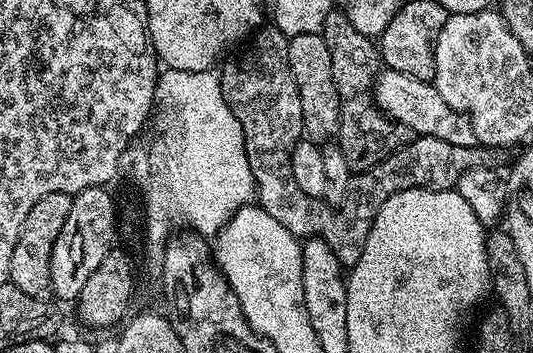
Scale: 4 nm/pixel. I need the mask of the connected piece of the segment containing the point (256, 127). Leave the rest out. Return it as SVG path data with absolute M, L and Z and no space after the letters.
M265 24L253 33L245 47L238 51L237 58L221 69L219 75L224 101L243 130L248 165L253 180L257 182L256 203L267 210L275 222L287 226L288 232L298 239L325 240L346 269L359 262L359 254L363 254L377 211L391 194L408 188L430 188L432 192L456 189L465 171L484 165L491 156L490 149L484 146L451 146L451 142L443 142L443 138L417 136L413 143L403 146L383 163L356 173L350 179L344 202L334 210L322 197L311 196L299 188L288 160L291 149L304 135L299 90L290 70L288 37L274 24Z

